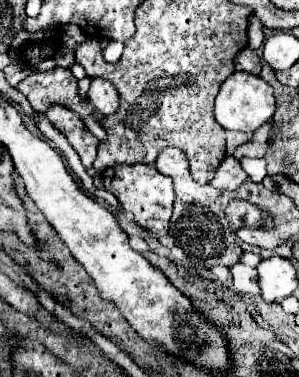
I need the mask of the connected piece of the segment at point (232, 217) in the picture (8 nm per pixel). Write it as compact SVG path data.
M232 200L226 208L226 218L230 222L232 232L240 230L242 226L256 226L260 218L264 218L264 210L260 210L256 204L248 200Z

